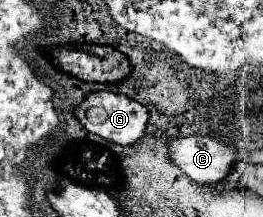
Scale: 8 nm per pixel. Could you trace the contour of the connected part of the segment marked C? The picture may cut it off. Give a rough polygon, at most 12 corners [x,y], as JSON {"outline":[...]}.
{"outline":[[210,137],[168,143],[168,159],[196,183],[218,183],[236,151]]}

